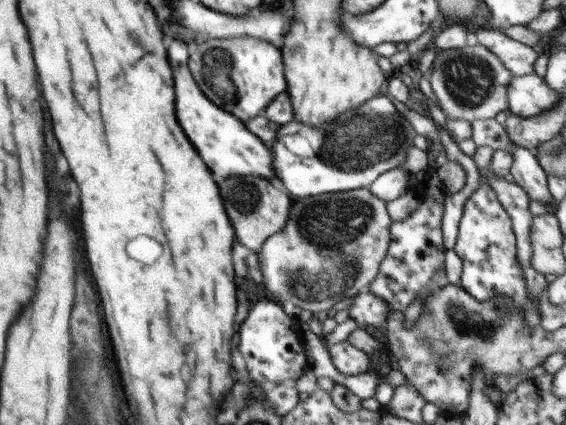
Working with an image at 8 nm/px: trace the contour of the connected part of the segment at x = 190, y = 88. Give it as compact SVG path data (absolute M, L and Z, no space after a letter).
M174 41L168 47L168 61L174 73L174 89L176 89L176 117L188 135L190 143L202 155L204 163L212 171L214 179L226 179L230 175L258 176L277 183L277 175L273 166L273 151L269 145L247 129L240 121L224 108L206 99L198 87L192 73L188 69L188 47L182 41Z

